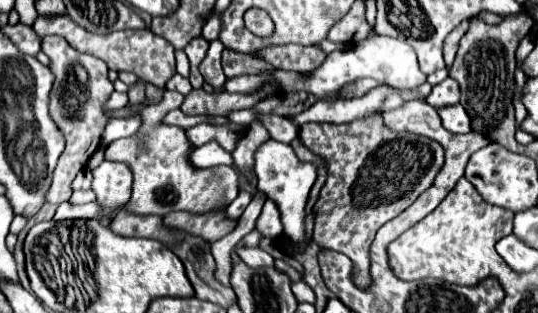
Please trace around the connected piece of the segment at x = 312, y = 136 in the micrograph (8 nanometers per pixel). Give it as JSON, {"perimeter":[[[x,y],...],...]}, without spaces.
{"perimeter":[[[367,117],[361,121],[351,121],[345,125],[335,123],[305,123],[299,127],[301,143],[321,157],[327,167],[327,183],[321,189],[321,195],[314,206],[315,224],[312,239],[323,249],[341,251],[353,263],[353,283],[359,289],[369,289],[373,279],[369,275],[369,245],[381,225],[403,213],[423,191],[427,191],[437,173],[445,163],[445,149],[427,137],[413,133],[397,133],[385,129],[381,117]]]}

